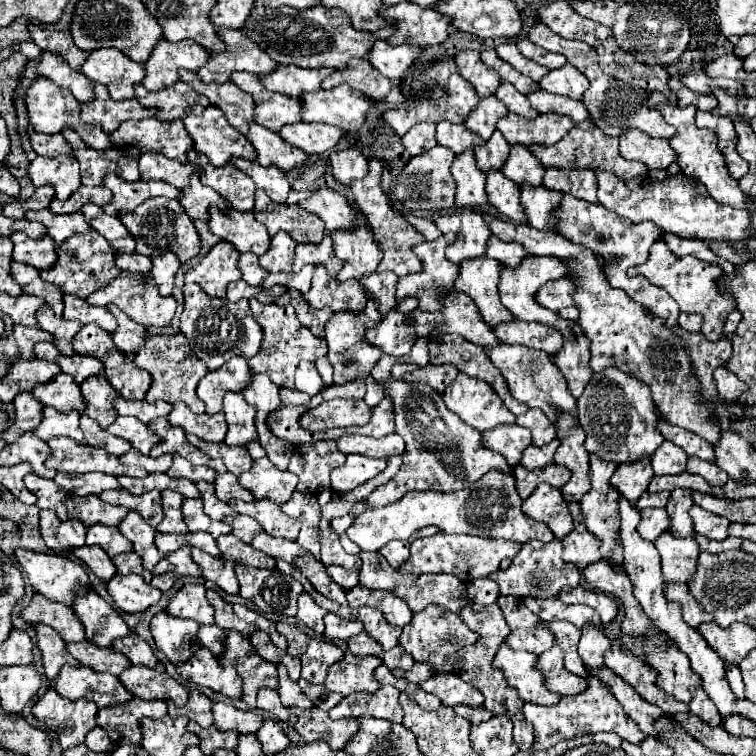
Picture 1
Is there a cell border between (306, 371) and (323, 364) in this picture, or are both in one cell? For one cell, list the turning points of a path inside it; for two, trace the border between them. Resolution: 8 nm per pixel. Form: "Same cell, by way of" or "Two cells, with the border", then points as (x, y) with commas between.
Two cells, with the border (315, 362), (317, 371), (319, 371), (319, 375), (321, 375), (323, 383), (327, 387)

